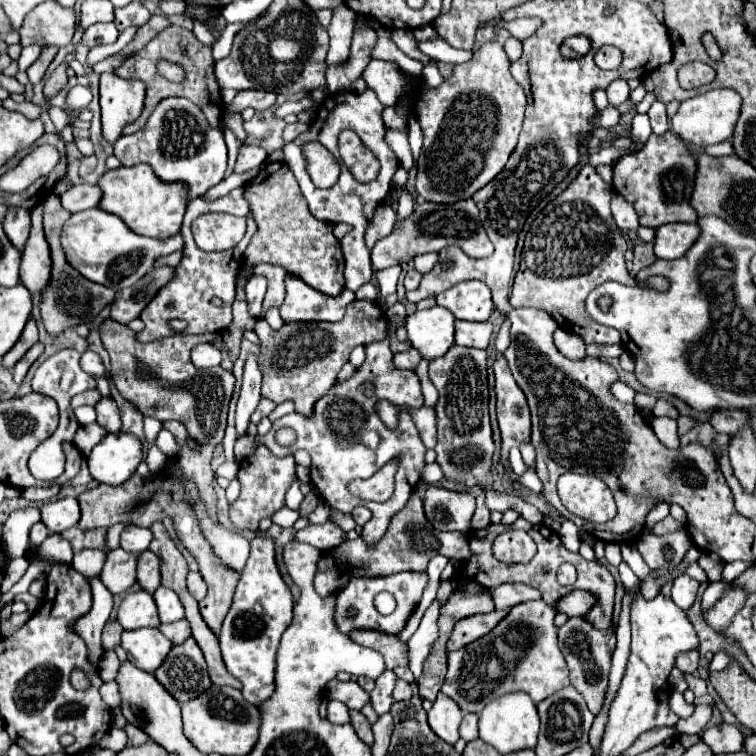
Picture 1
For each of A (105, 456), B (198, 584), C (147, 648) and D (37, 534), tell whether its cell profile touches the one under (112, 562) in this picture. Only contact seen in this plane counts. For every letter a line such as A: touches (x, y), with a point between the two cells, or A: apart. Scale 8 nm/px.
A: apart
B: apart
C: apart
D: apart

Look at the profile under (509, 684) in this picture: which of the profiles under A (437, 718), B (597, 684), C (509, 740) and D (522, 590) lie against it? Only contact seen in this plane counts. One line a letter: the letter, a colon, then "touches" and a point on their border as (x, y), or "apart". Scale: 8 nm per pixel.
A: touches (453, 700)
B: touches (563, 656)
C: touches (505, 694)
D: touches (524, 602)

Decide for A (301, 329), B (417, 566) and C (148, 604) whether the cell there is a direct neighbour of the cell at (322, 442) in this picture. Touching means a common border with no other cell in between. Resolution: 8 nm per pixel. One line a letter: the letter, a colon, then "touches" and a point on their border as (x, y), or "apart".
A: touches (314, 405)
B: touches (388, 525)
C: apart

